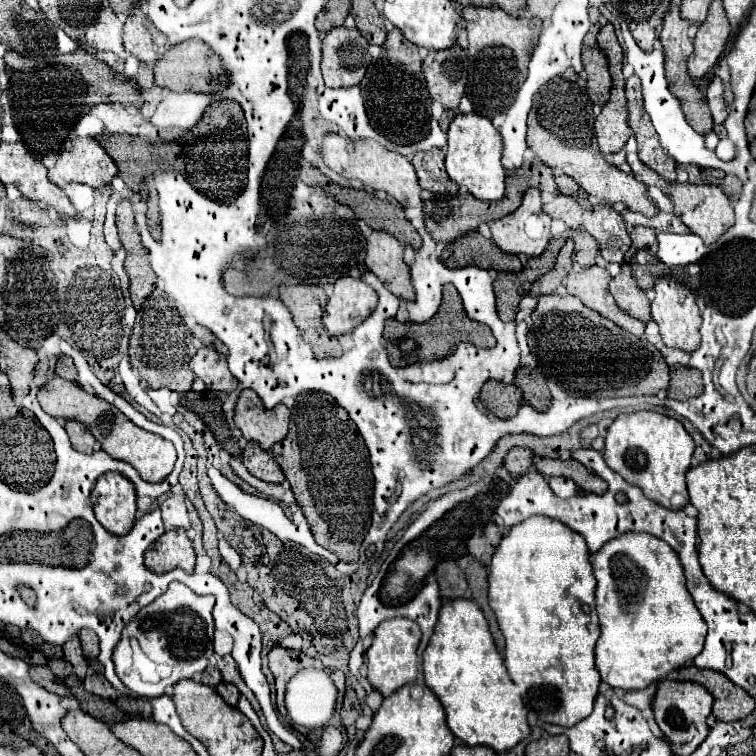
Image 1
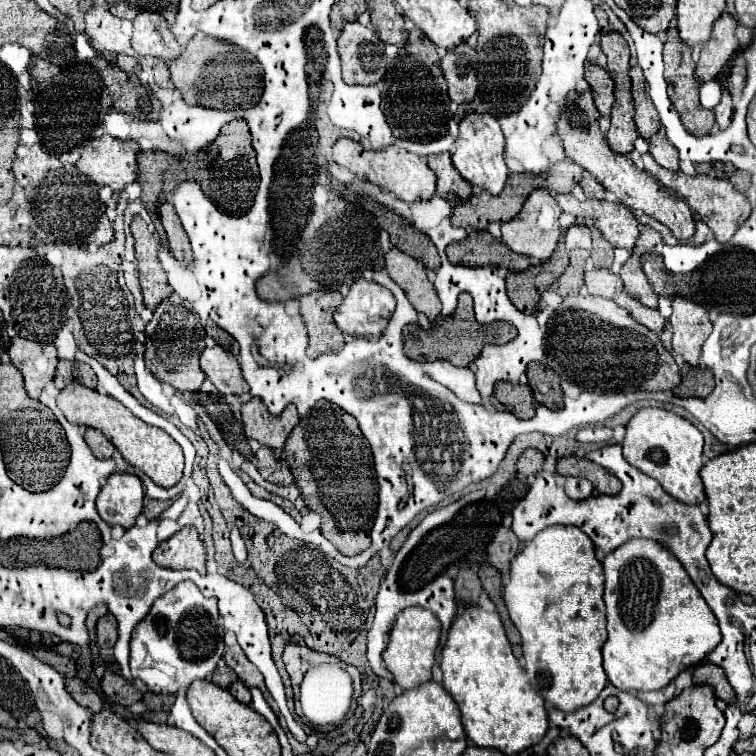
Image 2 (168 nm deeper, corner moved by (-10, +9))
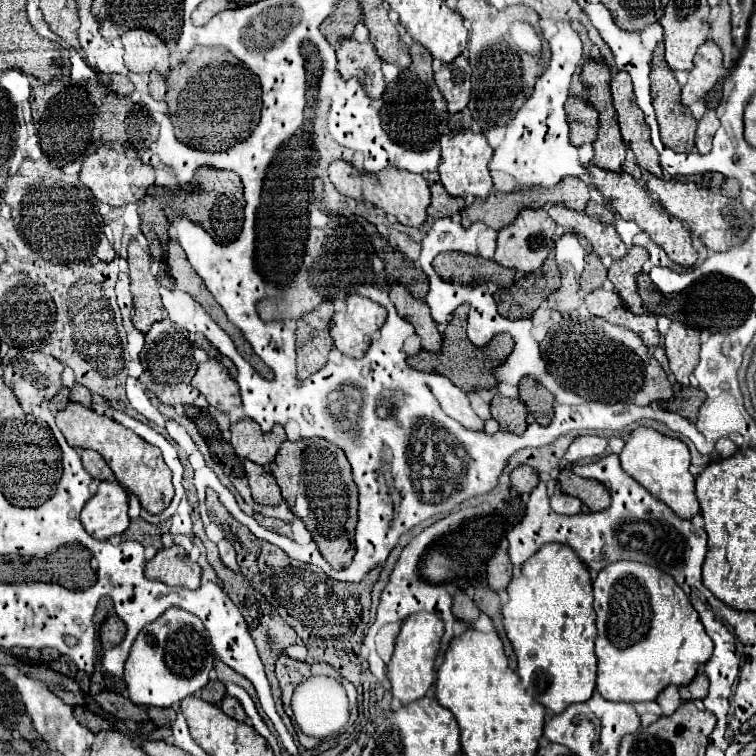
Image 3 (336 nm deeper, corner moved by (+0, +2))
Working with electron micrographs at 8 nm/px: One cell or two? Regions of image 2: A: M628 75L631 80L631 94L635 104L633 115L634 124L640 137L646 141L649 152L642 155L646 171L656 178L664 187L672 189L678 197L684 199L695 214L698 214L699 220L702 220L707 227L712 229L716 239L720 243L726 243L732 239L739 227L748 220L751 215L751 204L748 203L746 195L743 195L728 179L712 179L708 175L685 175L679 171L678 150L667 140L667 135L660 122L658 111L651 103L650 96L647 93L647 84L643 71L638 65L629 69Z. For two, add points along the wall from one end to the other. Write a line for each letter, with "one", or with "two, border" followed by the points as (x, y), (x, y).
A: two, border (649, 151), (649, 154), (661, 166), (678, 171)

